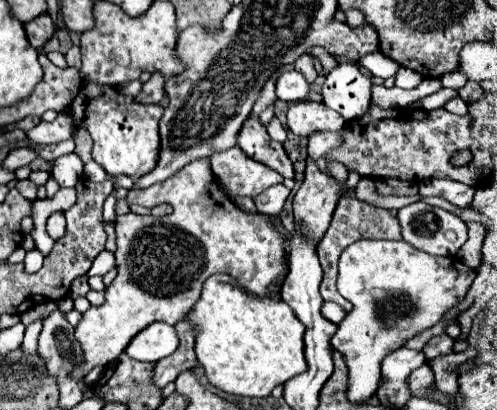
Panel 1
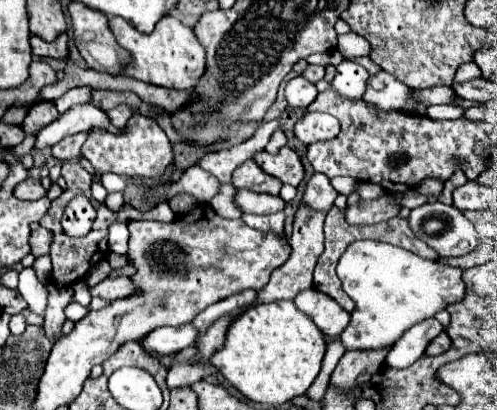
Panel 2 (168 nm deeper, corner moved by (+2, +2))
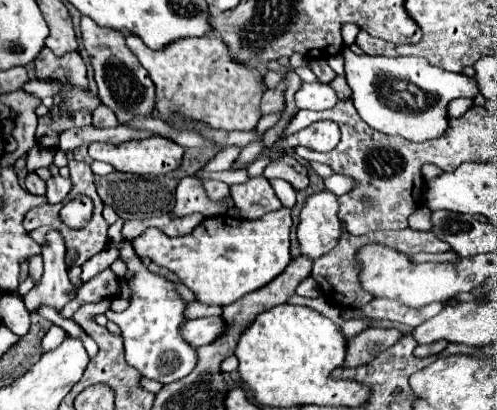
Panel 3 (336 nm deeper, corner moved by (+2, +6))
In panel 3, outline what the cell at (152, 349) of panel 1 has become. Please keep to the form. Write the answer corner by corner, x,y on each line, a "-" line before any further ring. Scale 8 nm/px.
220,316
186,320
182,324
182,338
186,342
190,342
190,346
194,346
194,348
214,342
218,338
218,334
222,334
222,332
224,332
224,322

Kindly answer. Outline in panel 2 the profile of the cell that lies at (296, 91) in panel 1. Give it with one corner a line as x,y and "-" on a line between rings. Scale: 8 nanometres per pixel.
296,76
286,84
286,100
292,108
308,108
316,100
316,86
304,76

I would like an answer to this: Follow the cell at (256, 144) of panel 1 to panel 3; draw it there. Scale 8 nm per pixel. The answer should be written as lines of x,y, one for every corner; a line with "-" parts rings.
284,154
276,160
272,160
268,166
266,166
266,172
264,176
268,180
272,178
282,178
286,182
290,182
296,190
302,190
308,186
308,170
306,166
302,166
294,156
290,154

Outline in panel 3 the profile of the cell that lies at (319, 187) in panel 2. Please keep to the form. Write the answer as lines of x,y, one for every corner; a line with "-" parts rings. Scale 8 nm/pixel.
326,188
310,194
302,206
296,234
300,252
308,258
316,260
330,252
340,236
338,196

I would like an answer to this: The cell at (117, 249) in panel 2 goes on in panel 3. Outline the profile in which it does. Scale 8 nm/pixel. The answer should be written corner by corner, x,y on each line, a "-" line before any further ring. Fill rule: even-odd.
120,240
114,242
120,248
120,258
126,262
128,270
134,272
134,278
128,280
130,288
132,288
132,298
130,298
130,308
126,308
124,312
116,314
116,316
108,316
110,320
114,320
124,336
124,346
126,346
126,362
134,368
140,370
140,374
144,378
150,380
158,380
158,382
172,382
172,380
180,380
186,374
192,372
194,364
196,364
196,350
186,344
180,336
178,336
178,326
186,320
184,318
184,306
186,302
178,296
174,284
165,277
150,274
142,262
140,256
136,254
134,246
130,240
-
174,354
174,358
178,360
178,366
172,372
162,372
164,368
164,356

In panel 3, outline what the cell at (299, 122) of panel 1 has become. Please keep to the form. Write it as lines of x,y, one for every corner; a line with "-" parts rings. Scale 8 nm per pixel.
318,120
318,122
302,128
300,132
278,141
275,148
264,148
255,160
270,158
270,154
278,154
278,152
284,152
288,148
296,148
296,146
308,146
318,152
328,152
338,144
338,140
340,140
338,124
332,120

